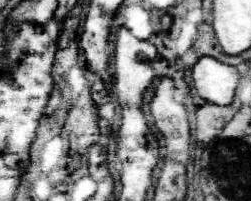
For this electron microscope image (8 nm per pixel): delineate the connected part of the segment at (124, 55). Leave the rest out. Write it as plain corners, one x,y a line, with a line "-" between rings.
126,27
116,33
116,93
120,107
142,107
142,95
156,77
148,59
156,55
150,41
134,37

